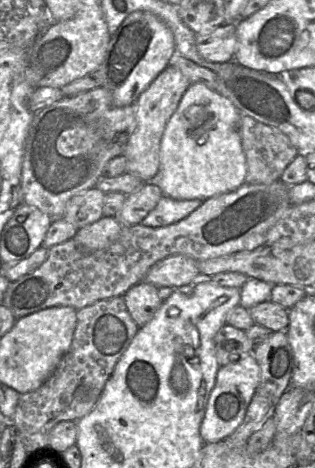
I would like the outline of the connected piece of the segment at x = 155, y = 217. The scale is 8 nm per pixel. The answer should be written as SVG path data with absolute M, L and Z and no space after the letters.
M162 196L156 207L142 220L141 224L147 227L164 227L181 221L195 211L203 201L175 200Z

